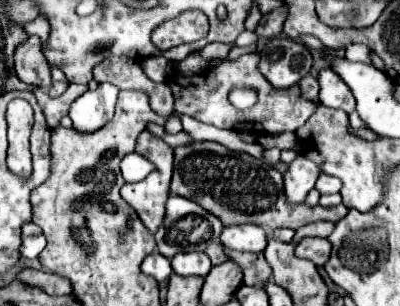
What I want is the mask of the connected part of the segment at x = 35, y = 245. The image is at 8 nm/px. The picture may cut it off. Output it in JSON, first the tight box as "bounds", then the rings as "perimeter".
{"bounds":[20,234,47,260],"perimeter":[[[43,234],[37,236],[29,236],[22,239],[20,246],[20,254],[23,258],[33,260],[43,252],[47,242]]]}

